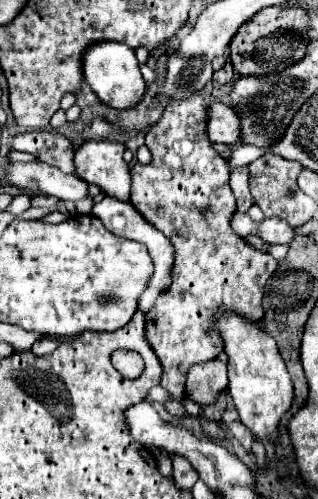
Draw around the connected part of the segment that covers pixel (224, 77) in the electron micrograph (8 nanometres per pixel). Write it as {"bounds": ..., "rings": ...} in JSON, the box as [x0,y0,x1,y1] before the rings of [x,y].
{"bounds":[212,62,234,88],"rings":[[[227,62],[226,66],[224,66],[222,70],[214,72],[214,76],[212,76],[212,84],[214,84],[214,88],[220,88],[220,86],[228,84],[228,82],[232,80],[233,76],[234,76],[233,66],[230,62]]]}

